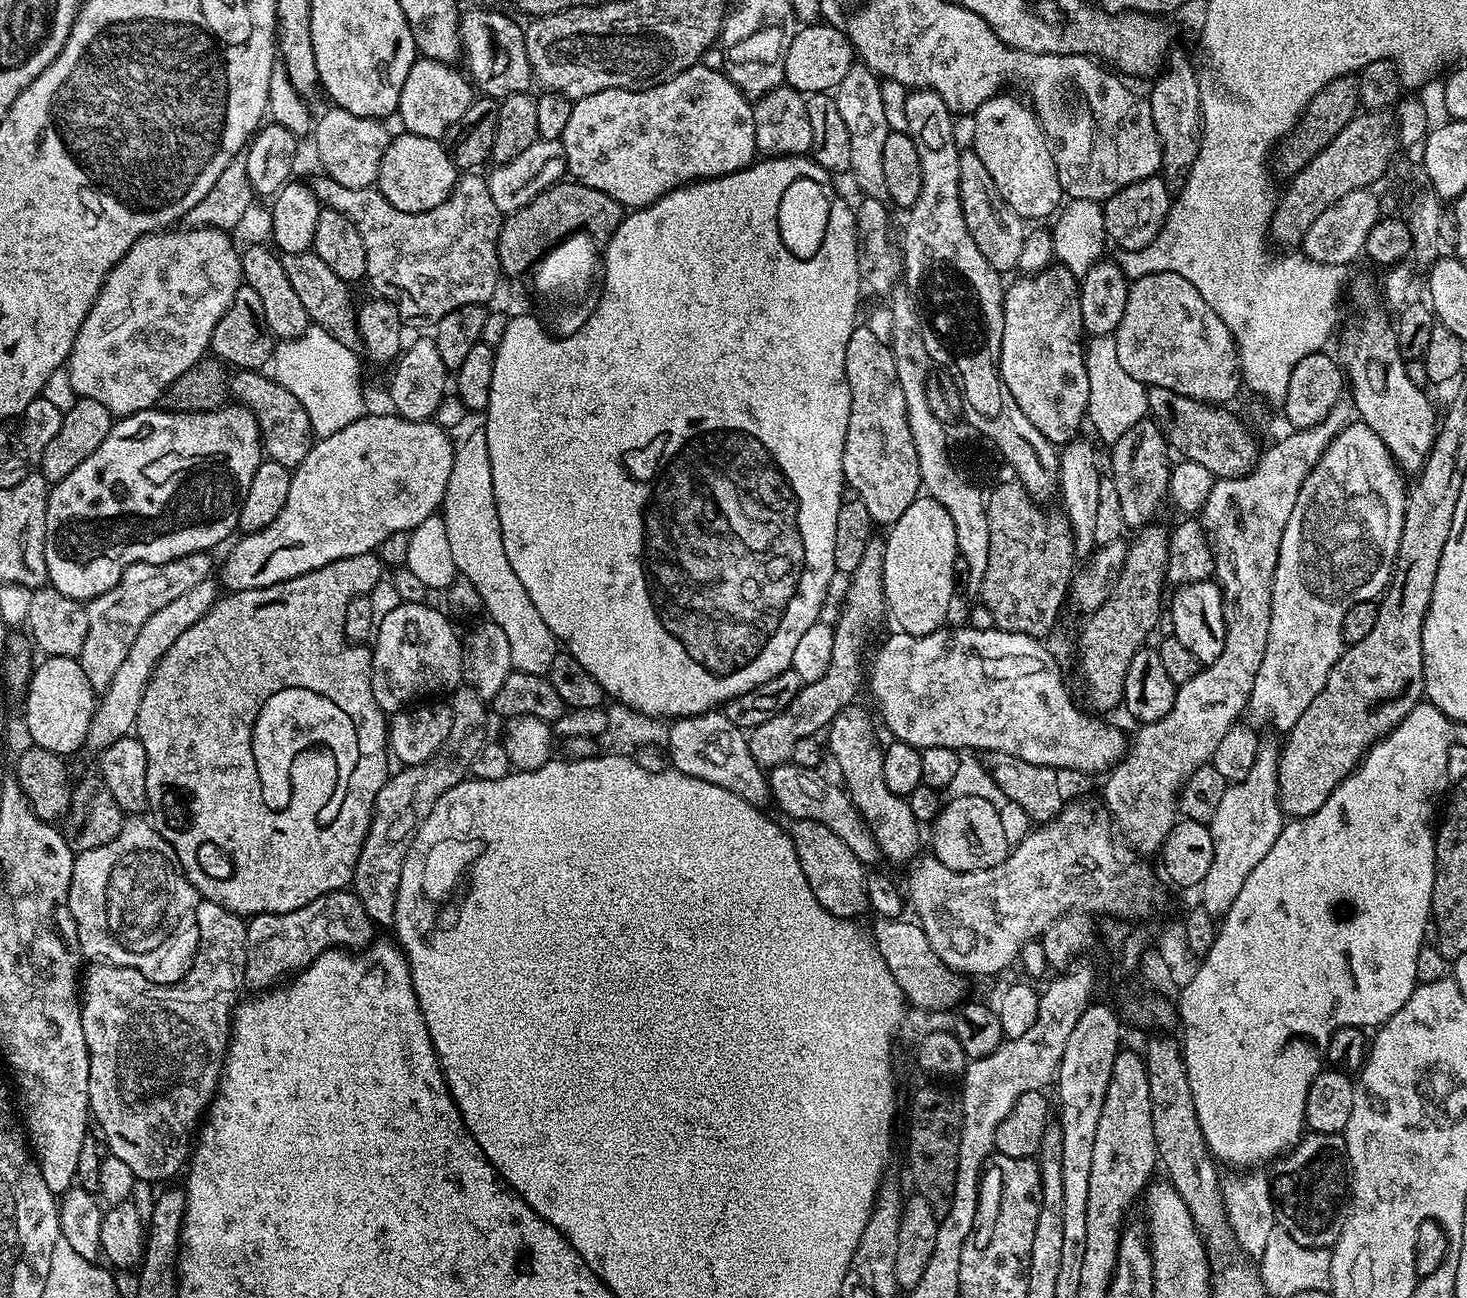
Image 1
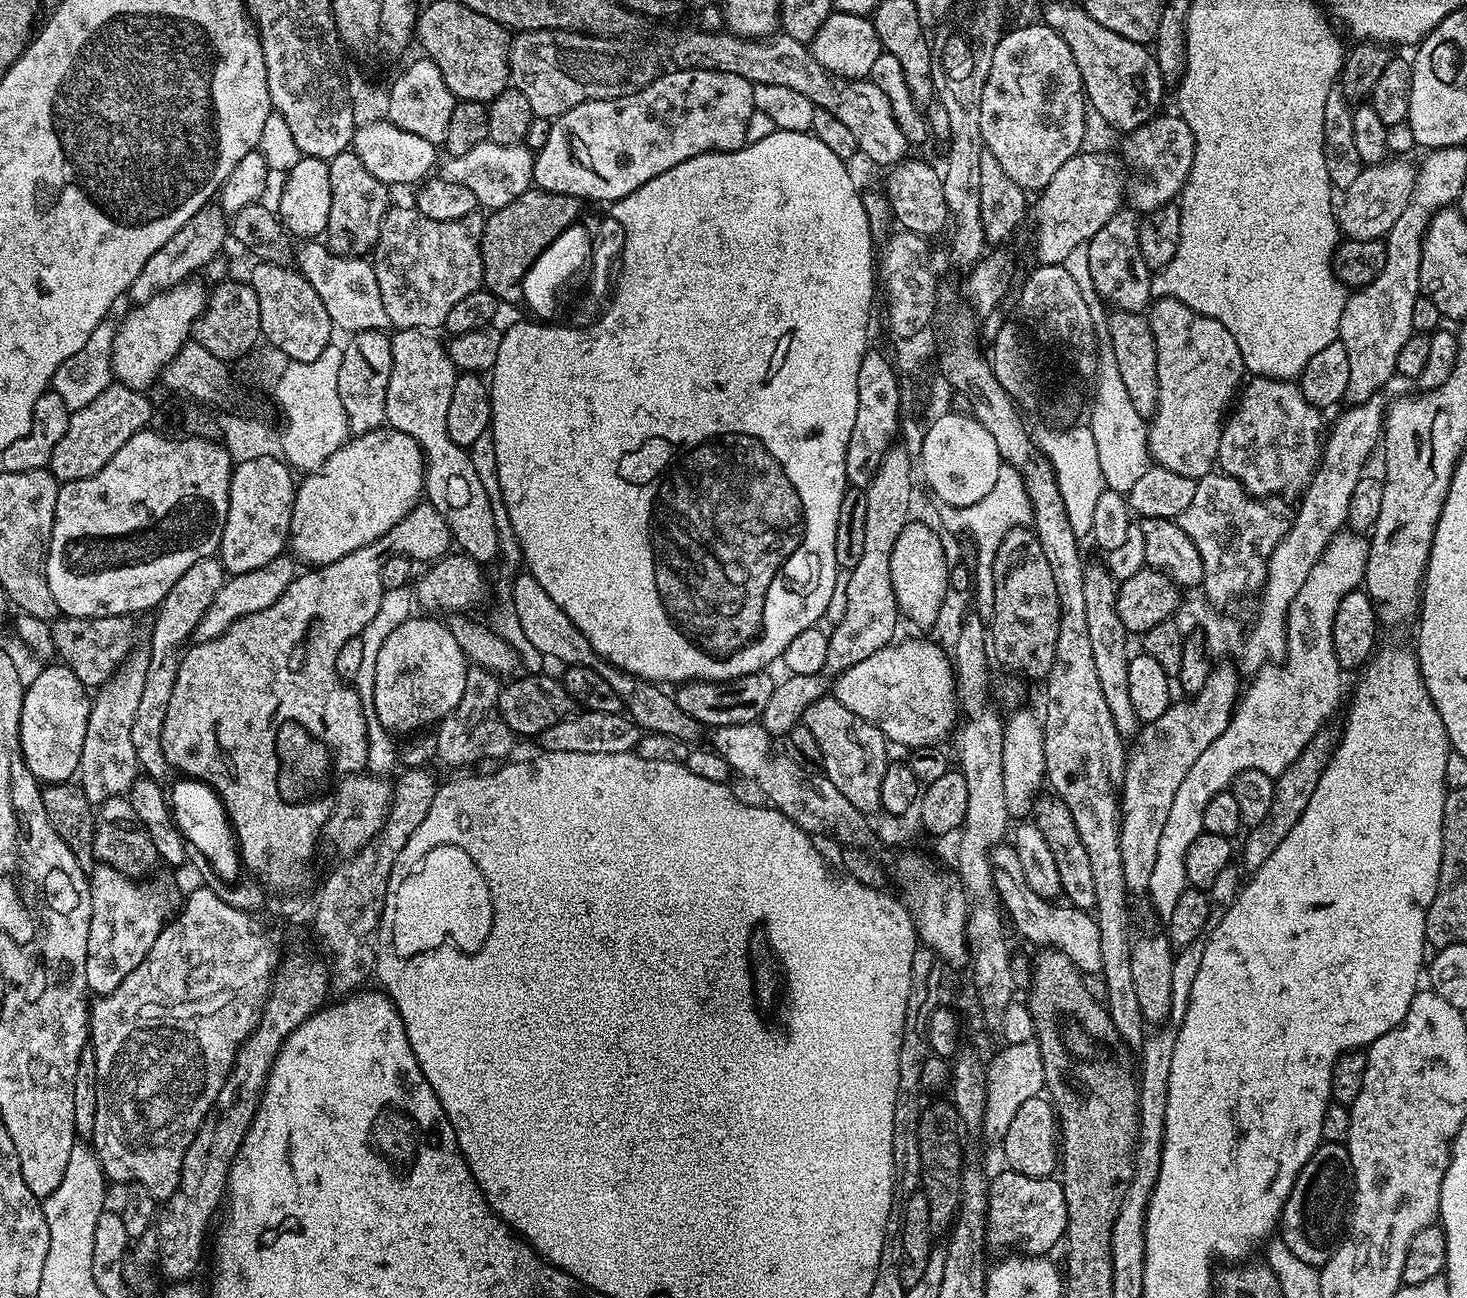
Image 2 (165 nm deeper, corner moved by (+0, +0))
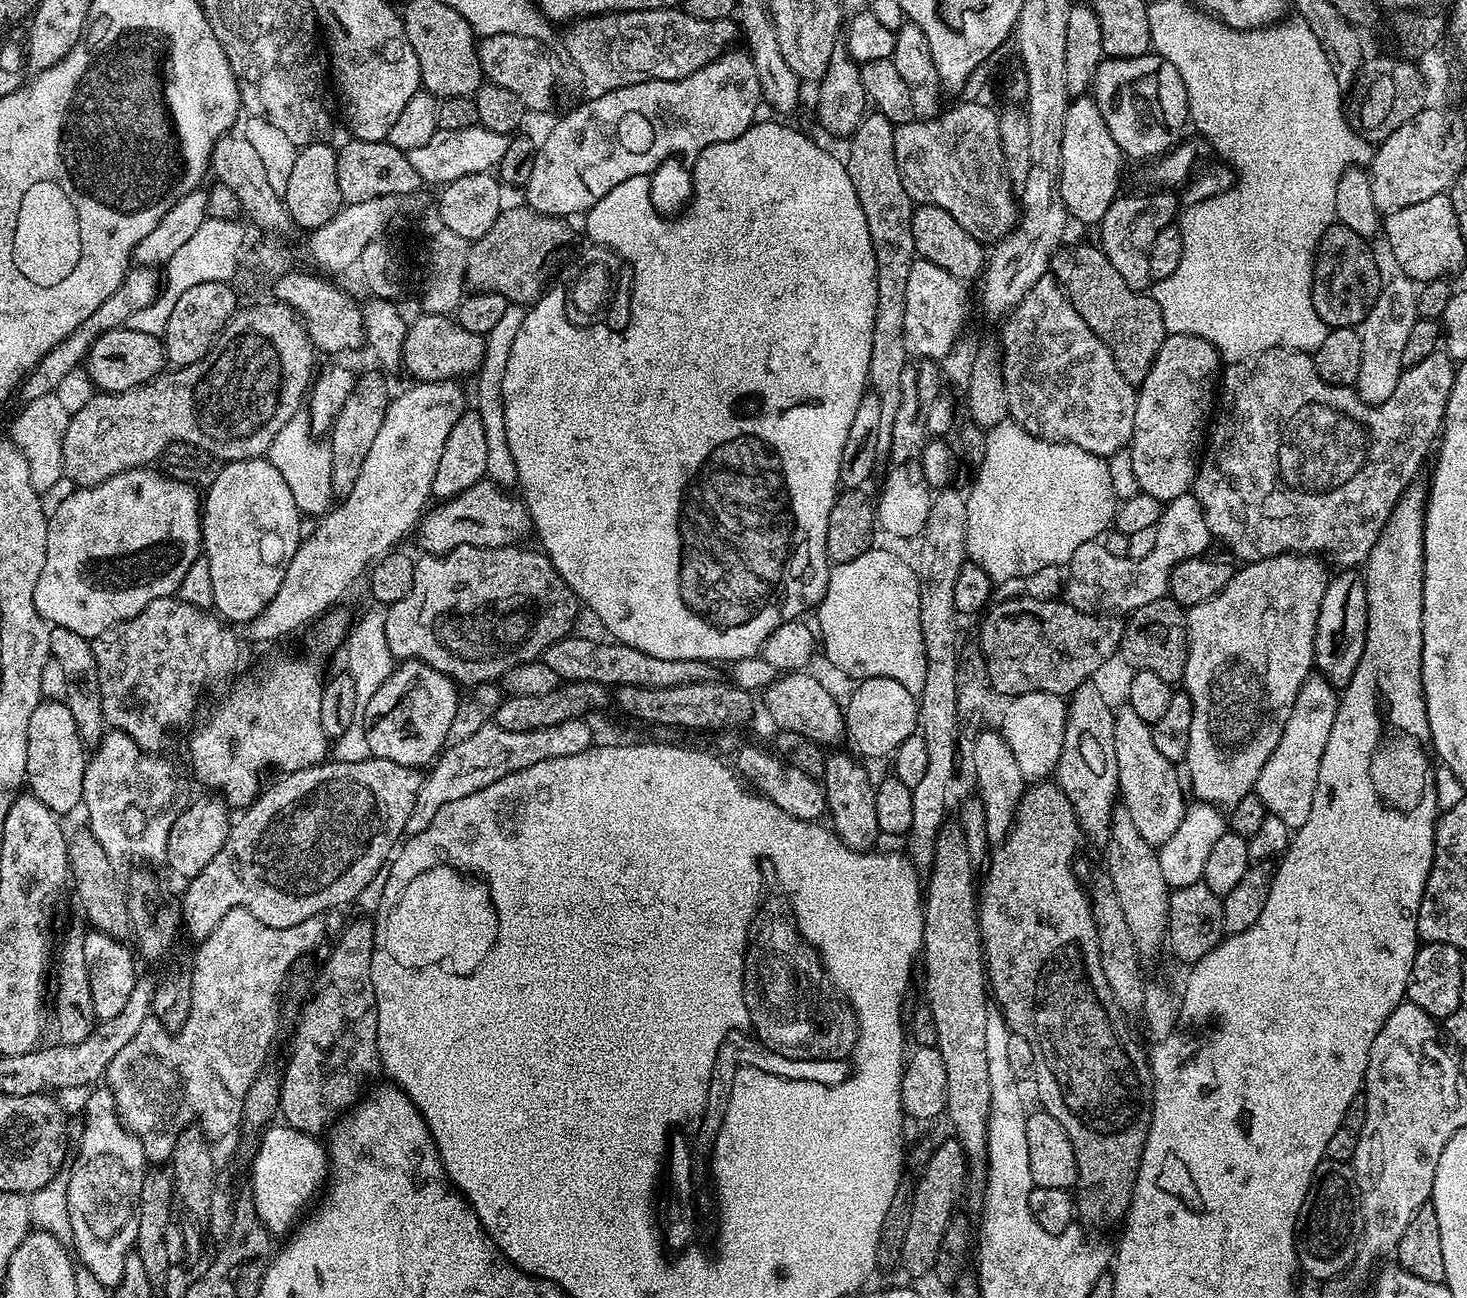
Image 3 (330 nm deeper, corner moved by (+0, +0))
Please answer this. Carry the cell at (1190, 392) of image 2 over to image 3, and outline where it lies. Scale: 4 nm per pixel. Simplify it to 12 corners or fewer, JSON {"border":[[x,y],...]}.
{"border":[[1165,335],[1136,394],[1141,493],[1195,485],[1221,372],[1206,338]]}

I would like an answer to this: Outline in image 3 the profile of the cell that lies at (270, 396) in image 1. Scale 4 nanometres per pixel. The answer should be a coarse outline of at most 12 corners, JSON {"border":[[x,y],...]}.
{"border":[[127,326],[86,355],[100,392],[125,392],[165,368],[163,339]]}

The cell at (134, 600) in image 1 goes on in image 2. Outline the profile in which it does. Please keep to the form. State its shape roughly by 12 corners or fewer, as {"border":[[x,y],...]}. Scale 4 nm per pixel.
{"border":[[149,649],[101,684],[78,783],[93,806],[138,778],[130,738]]}

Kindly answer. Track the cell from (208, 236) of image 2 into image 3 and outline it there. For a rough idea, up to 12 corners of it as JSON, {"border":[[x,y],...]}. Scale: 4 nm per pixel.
{"border":[[131,267],[118,290],[48,351],[18,388],[56,392],[94,341],[160,293],[157,269]]}

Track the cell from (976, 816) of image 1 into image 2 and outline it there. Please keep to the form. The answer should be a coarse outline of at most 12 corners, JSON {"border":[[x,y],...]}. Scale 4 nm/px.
{"border":[[993,845],[999,903],[1024,939],[1102,972],[1087,909],[1030,890],[1015,845]]}

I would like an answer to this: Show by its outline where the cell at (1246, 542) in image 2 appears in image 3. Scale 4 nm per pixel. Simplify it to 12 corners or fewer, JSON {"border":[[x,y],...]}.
{"border":[[1191,491],[1167,501],[1146,558],[1099,539],[1066,565],[1067,603],[1131,614],[1214,544]]}

